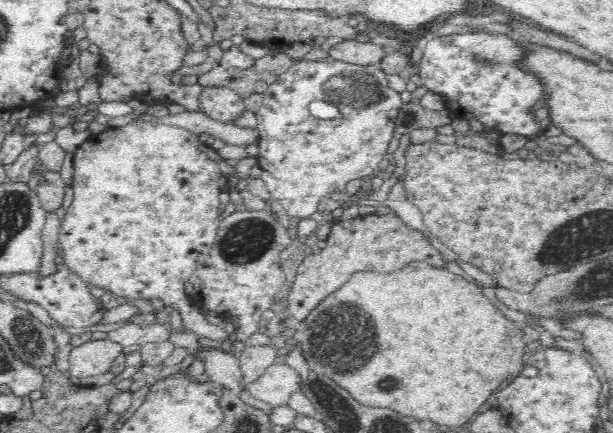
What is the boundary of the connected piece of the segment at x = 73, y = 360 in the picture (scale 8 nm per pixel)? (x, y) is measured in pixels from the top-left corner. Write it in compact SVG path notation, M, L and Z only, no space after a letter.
M110 337L89 340L80 346L71 347L69 370L72 376L95 376L109 370L122 346Z

